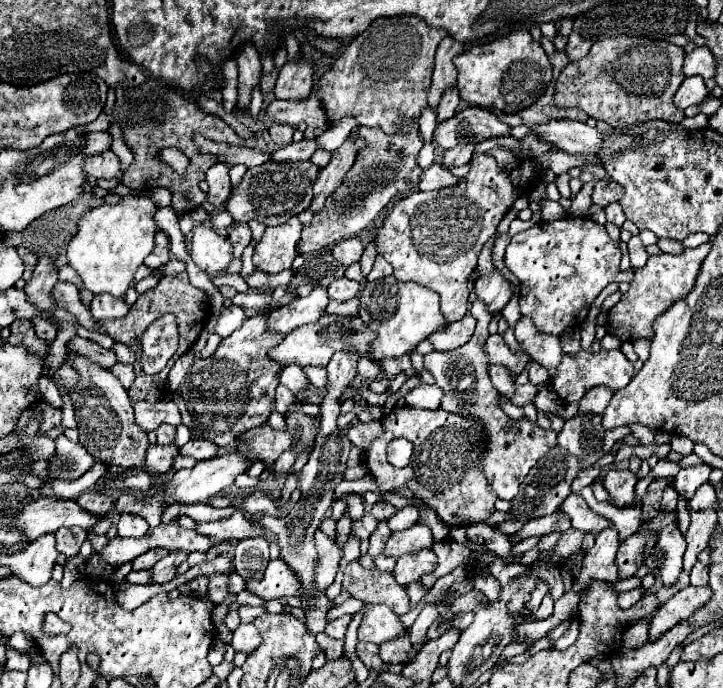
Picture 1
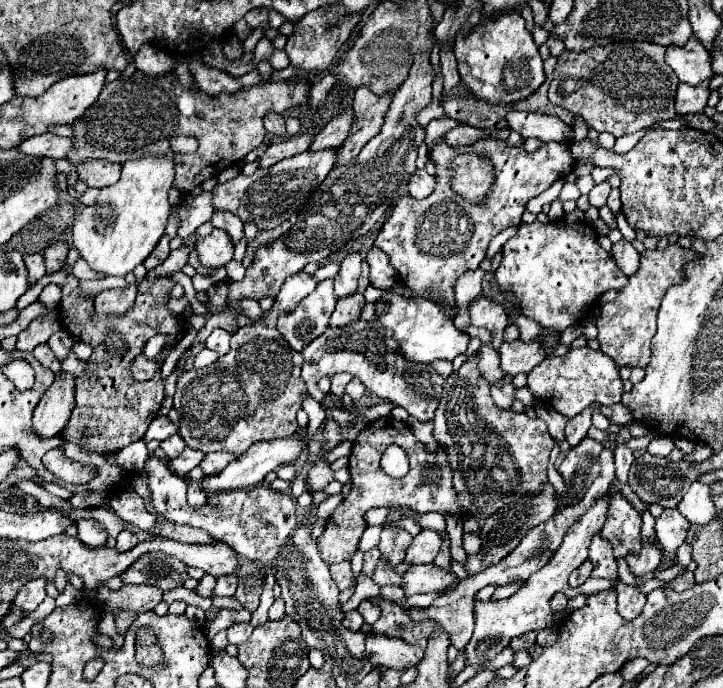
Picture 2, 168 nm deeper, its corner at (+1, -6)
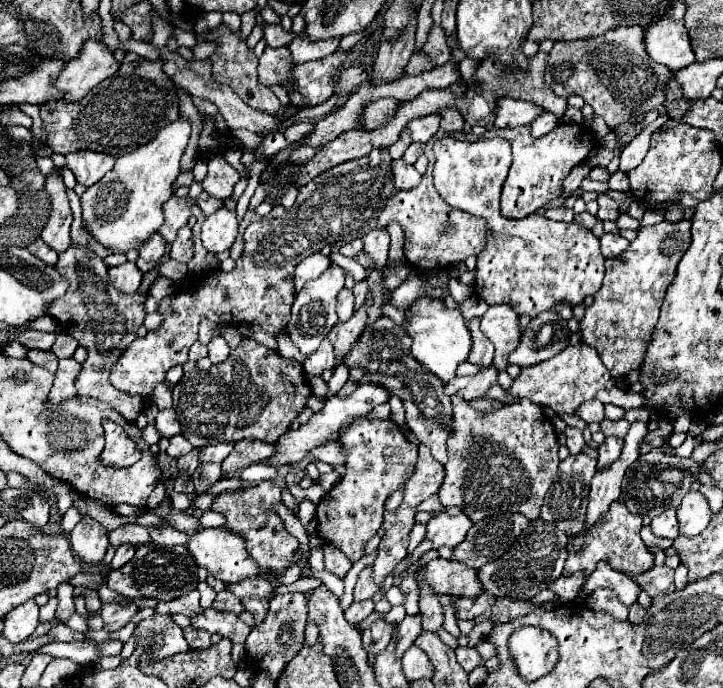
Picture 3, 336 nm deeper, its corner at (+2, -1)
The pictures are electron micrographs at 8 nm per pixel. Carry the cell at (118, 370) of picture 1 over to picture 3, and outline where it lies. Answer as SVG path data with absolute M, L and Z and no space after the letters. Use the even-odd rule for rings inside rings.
M58 332L56 342L52 344L50 352L54 352L58 358L68 358L68 356L74 354L76 346L78 346L78 342L76 342L70 334L66 334L66 332Z

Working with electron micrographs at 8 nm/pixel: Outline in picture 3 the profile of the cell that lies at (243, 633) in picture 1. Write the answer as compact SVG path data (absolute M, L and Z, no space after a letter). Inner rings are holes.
M204 608L200 614L192 614L190 622L192 622L192 626L208 630L210 634L214 634L214 632L222 634L224 638L230 638L234 644L244 644L252 630L236 614L218 612L214 608Z

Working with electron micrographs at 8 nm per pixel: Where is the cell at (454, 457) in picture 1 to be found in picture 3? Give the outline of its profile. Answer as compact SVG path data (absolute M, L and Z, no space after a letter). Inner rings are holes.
M360 420L350 424L338 438L344 454L346 454L346 474L334 484L334 488L320 500L316 508L318 518L318 536L324 542L336 544L350 562L358 562L364 556L366 542L378 532L378 516L384 512L384 502L394 490L402 490L406 478L414 472L414 464L418 460L418 446L408 442L406 436L392 420Z

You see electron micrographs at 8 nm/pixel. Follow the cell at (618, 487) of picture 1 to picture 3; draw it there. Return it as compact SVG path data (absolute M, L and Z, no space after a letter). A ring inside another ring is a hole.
M612 502L608 512L604 512L600 520L594 526L590 526L588 532L574 538L572 548L576 550L576 554L568 554L562 576L572 576L574 572L582 572L584 578L588 578L596 570L598 562L606 562L614 566L614 570L632 578L650 570L654 566L654 556L644 546L640 538L640 528L642 528L642 516L630 514L626 506L622 506L622 502Z

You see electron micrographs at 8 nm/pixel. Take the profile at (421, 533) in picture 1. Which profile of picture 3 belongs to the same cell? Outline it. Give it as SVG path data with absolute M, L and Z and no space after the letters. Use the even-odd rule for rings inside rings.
M464 512L438 514L436 518L432 518L428 522L426 538L430 538L434 542L434 548L440 548L440 546L454 548L464 540L470 526L472 526L472 522L468 524L468 516Z

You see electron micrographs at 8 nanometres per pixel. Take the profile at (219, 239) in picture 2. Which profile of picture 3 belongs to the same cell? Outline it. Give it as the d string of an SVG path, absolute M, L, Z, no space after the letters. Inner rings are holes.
M226 206L218 208L210 214L202 224L202 242L208 252L224 252L228 250L238 236L238 218L236 210L228 210Z

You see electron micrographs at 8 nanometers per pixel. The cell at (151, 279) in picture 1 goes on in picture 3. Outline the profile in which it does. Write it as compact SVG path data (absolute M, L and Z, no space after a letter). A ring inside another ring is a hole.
M184 226L178 230L178 236L170 248L170 258L176 262L188 264L194 256L194 244L192 244L192 228Z

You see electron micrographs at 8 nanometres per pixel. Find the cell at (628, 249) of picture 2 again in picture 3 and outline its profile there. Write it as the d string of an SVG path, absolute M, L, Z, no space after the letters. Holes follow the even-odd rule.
M604 234L600 238L600 252L606 256L606 258L612 258L612 256L618 256L622 254L622 250L626 250L630 242L626 238L622 238L620 234Z

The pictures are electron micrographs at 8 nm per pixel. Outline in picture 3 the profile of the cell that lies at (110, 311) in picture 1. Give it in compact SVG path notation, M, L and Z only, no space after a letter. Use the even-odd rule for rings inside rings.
M124 262L116 268L110 268L110 282L114 284L116 290L124 292L124 294L134 294L140 286L142 280L142 272L138 270L136 262Z

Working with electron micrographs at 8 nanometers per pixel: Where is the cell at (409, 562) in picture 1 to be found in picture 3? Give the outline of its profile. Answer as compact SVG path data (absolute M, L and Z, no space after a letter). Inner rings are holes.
M436 558L426 564L426 582L434 586L438 594L446 594L452 598L476 598L484 592L476 570L462 566L454 560Z

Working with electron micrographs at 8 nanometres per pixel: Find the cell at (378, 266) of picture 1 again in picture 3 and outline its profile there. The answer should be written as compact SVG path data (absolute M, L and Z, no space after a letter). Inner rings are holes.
M374 228L364 238L364 250L370 254L376 262L376 268L384 268L388 262L388 248L390 248L390 236L386 228Z

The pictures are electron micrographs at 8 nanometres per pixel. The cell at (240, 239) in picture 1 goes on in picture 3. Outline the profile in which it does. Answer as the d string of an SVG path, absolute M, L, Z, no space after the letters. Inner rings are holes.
M202 192L202 194L198 196L198 206L202 208L204 214L212 214L212 210L218 210L218 206L222 206L222 204L224 204L222 200L216 200L216 198L208 196L206 192Z

